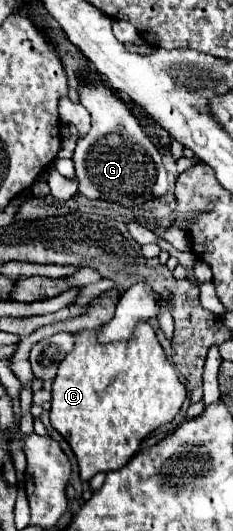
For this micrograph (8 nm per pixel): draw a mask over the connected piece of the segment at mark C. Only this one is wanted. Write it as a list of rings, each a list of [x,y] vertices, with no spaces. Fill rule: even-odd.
[[[141,321],[135,327],[131,339],[119,343],[99,343],[99,329],[103,327],[81,329],[73,335],[73,351],[61,361],[53,381],[51,425],[69,441],[79,461],[83,481],[89,481],[99,471],[107,473],[127,465],[127,461],[139,451],[139,443],[159,425],[173,421],[187,397],[187,387],[177,377],[175,367],[167,361],[155,331],[147,321]]]

